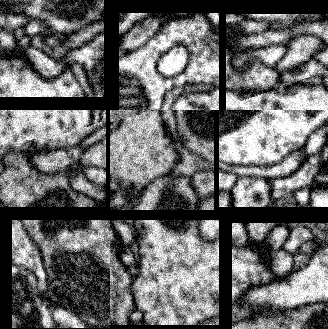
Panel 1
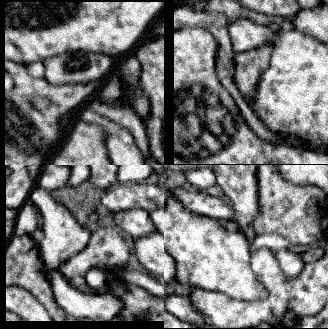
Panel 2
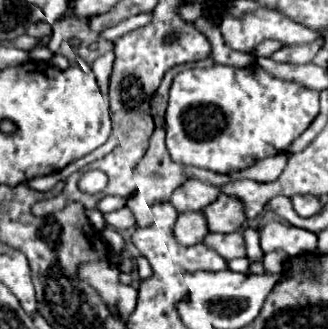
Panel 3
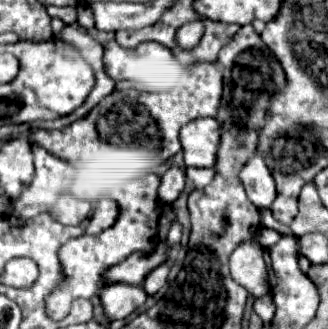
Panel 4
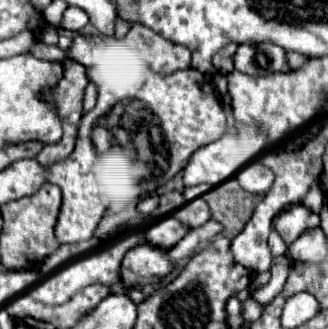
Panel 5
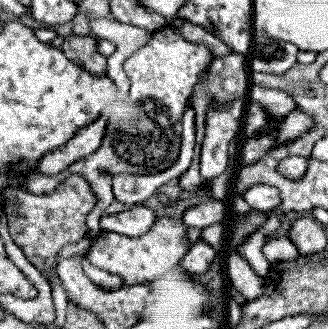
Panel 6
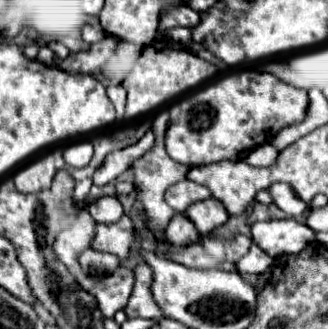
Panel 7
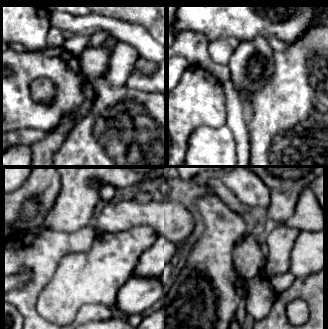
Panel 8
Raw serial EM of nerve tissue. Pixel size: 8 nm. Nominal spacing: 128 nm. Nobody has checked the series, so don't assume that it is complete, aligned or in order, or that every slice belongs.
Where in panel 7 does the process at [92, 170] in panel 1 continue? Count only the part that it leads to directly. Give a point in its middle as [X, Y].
[117, 163]

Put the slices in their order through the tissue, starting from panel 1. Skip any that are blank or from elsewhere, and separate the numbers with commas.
1, 3, 7, 6, 2, 5, 8, 4

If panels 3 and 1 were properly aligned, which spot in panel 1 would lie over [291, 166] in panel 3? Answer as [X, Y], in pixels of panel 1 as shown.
[307, 157]

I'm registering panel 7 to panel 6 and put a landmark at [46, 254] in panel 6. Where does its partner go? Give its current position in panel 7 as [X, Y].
[27, 239]

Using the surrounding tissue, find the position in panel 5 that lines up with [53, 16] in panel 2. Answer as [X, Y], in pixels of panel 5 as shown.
[291, 10]

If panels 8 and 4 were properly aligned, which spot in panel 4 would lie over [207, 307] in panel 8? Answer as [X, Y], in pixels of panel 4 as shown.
[213, 304]

